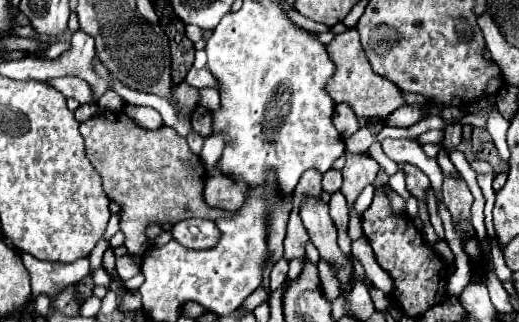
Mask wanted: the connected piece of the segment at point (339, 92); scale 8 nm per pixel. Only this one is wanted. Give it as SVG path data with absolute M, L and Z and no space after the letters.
M355 28L337 34L325 48L327 48L331 62L335 64L335 74L327 80L325 90L333 98L335 104L343 104L343 102L349 104L349 108L355 112L355 116L363 118L367 122L385 120L397 108L405 106L403 92L399 88L395 88L395 84L391 84L383 76L373 72L361 45L359 33Z

